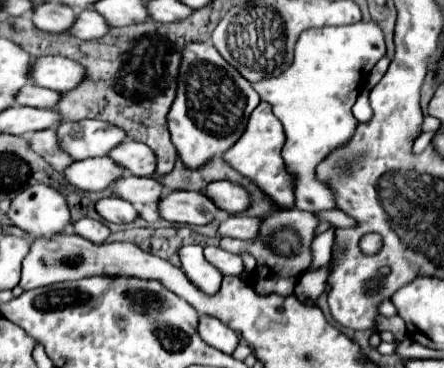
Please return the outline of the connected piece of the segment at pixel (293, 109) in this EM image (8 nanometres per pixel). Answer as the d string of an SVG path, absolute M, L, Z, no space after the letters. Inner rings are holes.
M359 21L353 25L345 27L321 27L321 29L307 29L301 33L297 45L295 45L295 61L293 65L283 71L283 75L275 79L263 79L255 83L255 91L259 93L261 99L271 103L277 119L285 127L287 143L283 147L283 159L295 175L299 175L299 183L295 185L295 205L305 211L325 211L325 209L337 209L335 203L335 193L333 189L317 179L317 165L335 149L343 147L345 143L351 141L355 129L357 129L357 119L351 113L351 107L355 105L359 91L363 89L363 83L367 81L369 71L373 65L385 55L385 39L383 39L383 29L375 21Z

